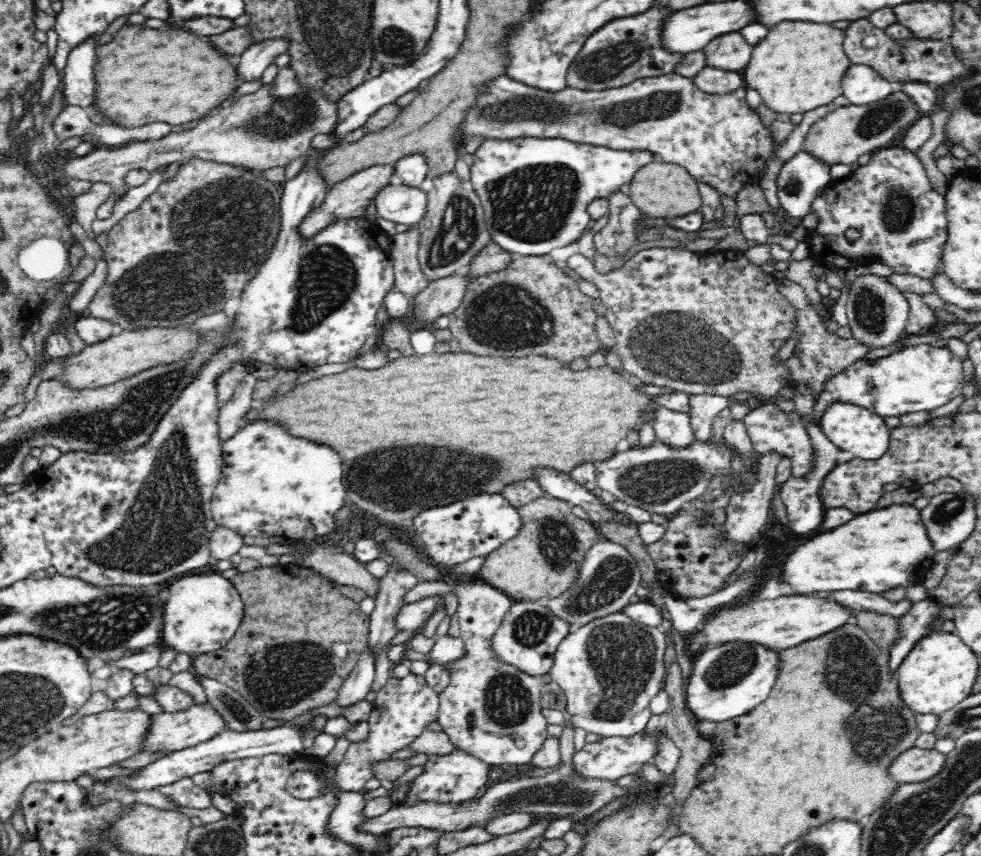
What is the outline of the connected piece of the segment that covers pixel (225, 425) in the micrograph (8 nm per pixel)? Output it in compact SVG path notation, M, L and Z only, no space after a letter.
M248 374L236 385L234 394L230 400L221 405L218 416L219 433L222 440L232 438L240 428L244 428L246 422L242 422L242 416L252 408L253 394L256 386L256 377Z

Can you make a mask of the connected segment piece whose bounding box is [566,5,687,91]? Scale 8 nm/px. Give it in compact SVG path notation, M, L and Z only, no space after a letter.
M655 5L639 16L616 18L606 24L582 46L568 70L567 85L599 91L623 87L638 79L674 73L676 66L682 64L687 56L686 53L670 51L663 40L666 20L676 12L670 6Z

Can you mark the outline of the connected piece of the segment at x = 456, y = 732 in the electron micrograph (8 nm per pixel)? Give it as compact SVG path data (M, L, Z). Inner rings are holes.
M454 584L454 595L457 599L457 621L461 628L461 637L466 647L462 660L456 660L444 667L450 669L450 684L439 694L437 724L449 736L452 744L460 747L486 764L497 766L508 764L527 764L540 750L548 734L548 722L541 712L540 689L543 684L537 676L530 676L516 667L498 660L489 648L489 640L498 628L500 621L507 614L515 600L499 589L488 584Z

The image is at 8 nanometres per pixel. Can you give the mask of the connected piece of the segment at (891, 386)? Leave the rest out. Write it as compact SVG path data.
M920 344L892 353L873 363L864 358L854 362L846 372L832 376L824 384L824 392L814 402L816 425L823 410L836 401L867 408L881 417L897 416L907 412L930 412L944 406L962 392L964 366L962 359L949 348Z

